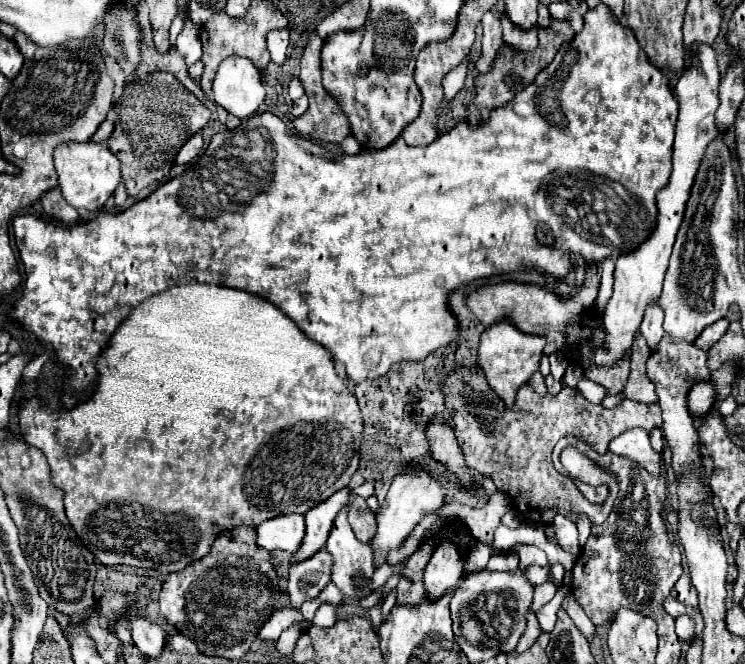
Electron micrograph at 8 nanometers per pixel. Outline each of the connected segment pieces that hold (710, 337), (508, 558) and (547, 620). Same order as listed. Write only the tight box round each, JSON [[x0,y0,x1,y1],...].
[[695,318,729,350],[486,553,519,571],[535,584,571,632]]

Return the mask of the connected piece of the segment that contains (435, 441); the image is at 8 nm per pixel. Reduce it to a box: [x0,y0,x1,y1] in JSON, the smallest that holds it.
[427,416,473,486]

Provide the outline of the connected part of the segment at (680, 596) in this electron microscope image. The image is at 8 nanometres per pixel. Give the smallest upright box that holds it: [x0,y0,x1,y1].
[671,572,697,606]

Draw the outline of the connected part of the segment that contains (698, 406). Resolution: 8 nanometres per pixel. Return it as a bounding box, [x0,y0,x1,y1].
[687,382,715,416]

